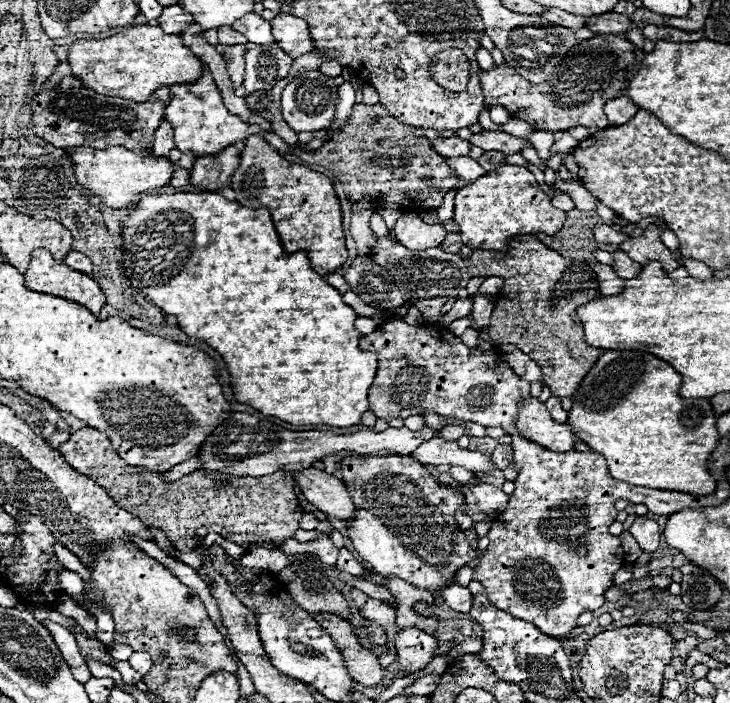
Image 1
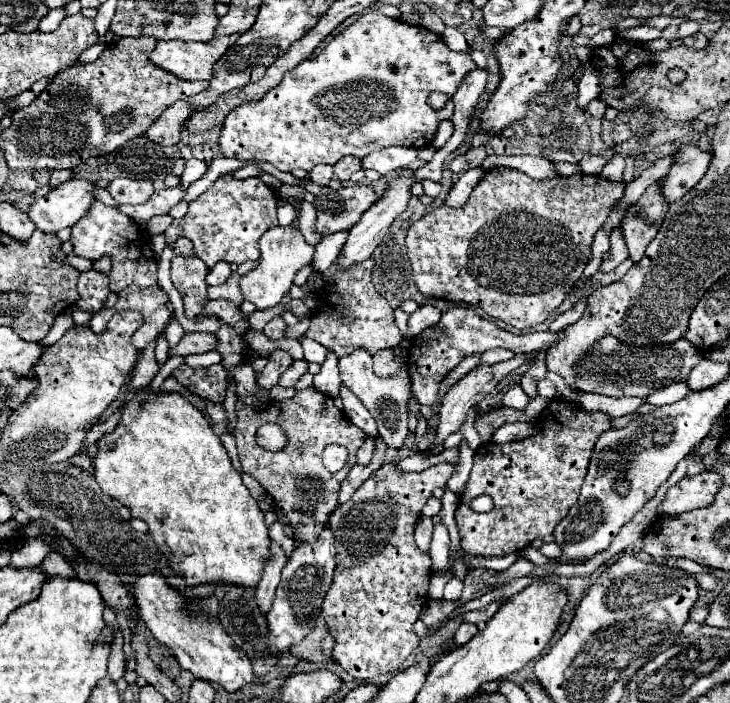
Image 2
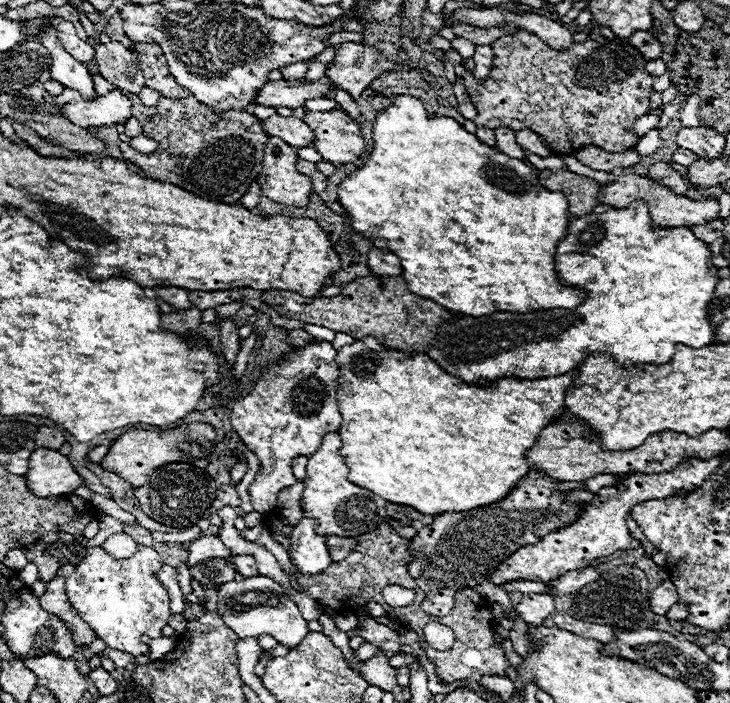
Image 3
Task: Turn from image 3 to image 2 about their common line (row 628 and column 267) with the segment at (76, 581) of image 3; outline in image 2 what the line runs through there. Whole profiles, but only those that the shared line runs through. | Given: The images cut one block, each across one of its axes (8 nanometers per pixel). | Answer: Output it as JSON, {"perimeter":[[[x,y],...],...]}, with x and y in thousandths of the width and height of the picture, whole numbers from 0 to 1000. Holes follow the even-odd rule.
{"perimeter":[[[512,14],[493,23],[482,37],[455,54],[430,83],[422,83],[403,100],[392,102],[386,117],[362,139],[321,154],[307,171],[301,216],[310,225],[362,228],[386,245],[397,245],[400,239],[427,242],[436,233],[458,236],[477,219],[499,225],[501,219],[532,208],[584,211],[592,208],[600,176],[605,171],[616,171],[622,162],[619,142],[614,142],[608,156],[592,156],[586,151],[589,131],[597,128],[619,137],[627,128],[627,119],[633,119],[636,108],[649,97],[652,91],[644,83],[644,71],[619,74],[603,48],[595,48],[581,37],[562,37]],[[523,145],[537,145],[540,156],[526,159],[521,154]]]}

